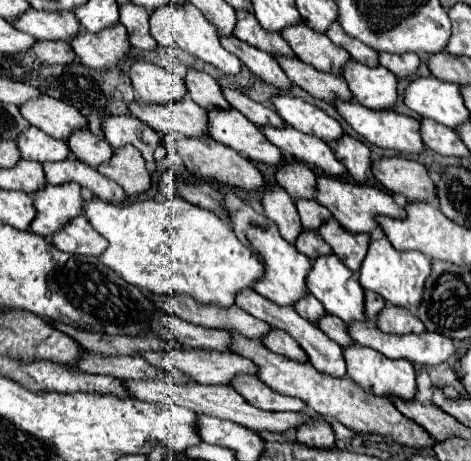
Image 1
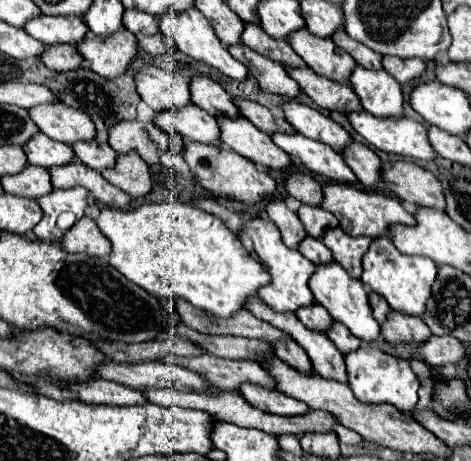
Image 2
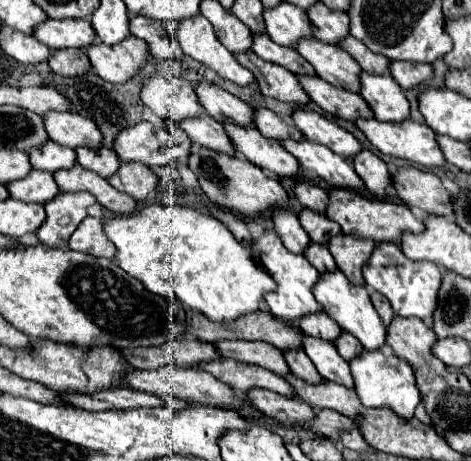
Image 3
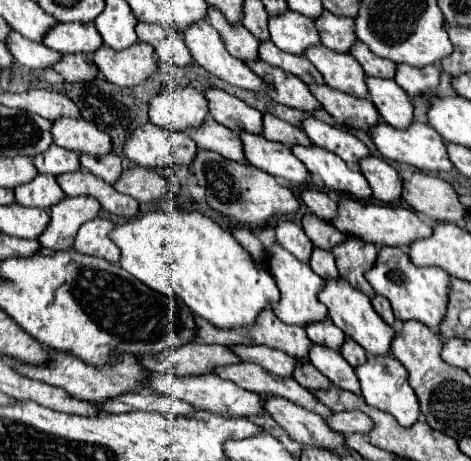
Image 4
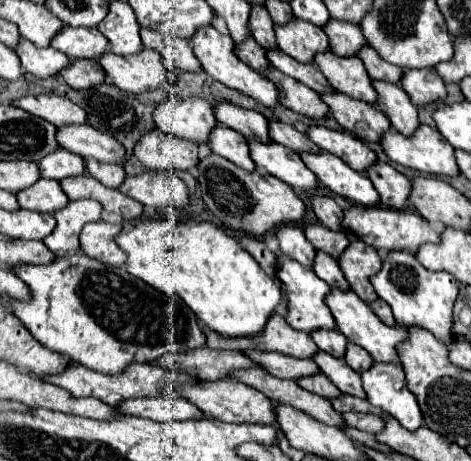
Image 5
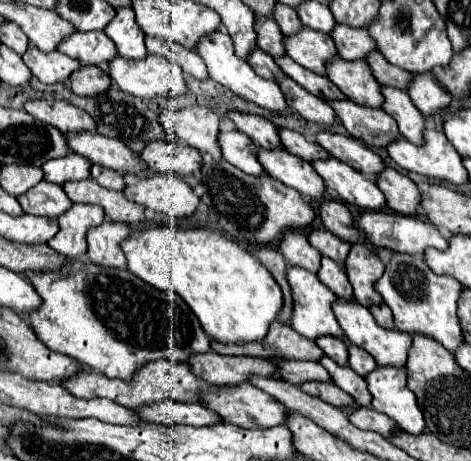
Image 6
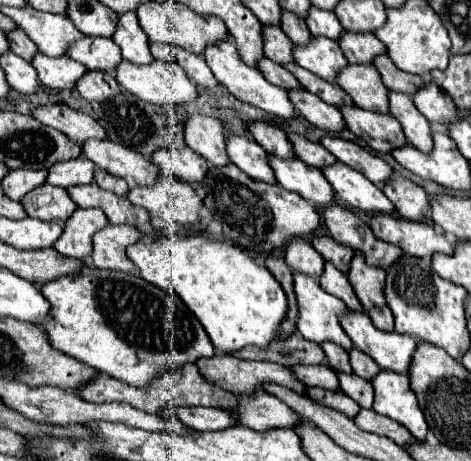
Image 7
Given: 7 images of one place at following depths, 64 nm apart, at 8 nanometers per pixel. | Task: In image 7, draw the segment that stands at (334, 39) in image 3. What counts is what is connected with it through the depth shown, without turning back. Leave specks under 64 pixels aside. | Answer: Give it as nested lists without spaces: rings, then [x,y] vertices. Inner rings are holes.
[[[346,32],[340,36],[340,48],[350,64],[374,64],[376,56],[386,54],[386,46],[374,34]]]

